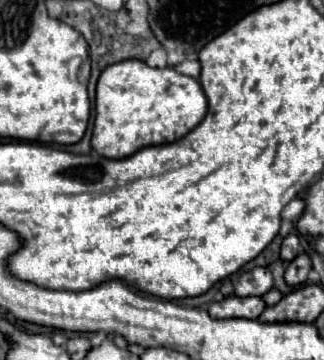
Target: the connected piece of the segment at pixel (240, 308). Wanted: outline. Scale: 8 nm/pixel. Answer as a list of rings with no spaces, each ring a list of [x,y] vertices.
[[[227,296],[221,302],[215,302],[209,308],[213,318],[259,318],[265,310],[265,302],[261,298],[241,298],[241,296]]]

